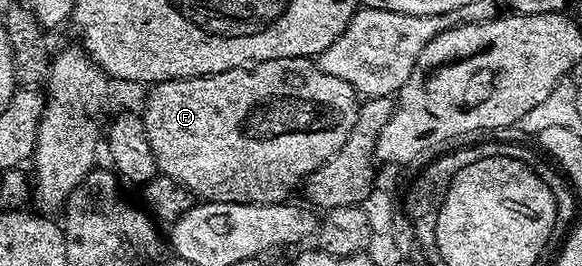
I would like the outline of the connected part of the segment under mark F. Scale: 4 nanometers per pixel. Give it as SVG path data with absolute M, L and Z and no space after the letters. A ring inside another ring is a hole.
M295 56L294 58L274 58L266 62L258 62L257 64L249 64L246 68L235 68L234 70L226 70L218 74L210 74L209 76L188 76L185 80L164 80L160 84L151 85L147 89L148 101L142 107L142 115L144 117L144 125L146 126L146 138L150 138L150 150L154 150L154 158L156 166L161 176L169 176L174 178L182 186L186 186L192 191L193 197L199 198L204 202L226 202L227 204L278 204L289 199L288 196L292 191L299 189L304 183L304 179L314 170L318 170L318 166L322 166L333 156L342 146L342 142L346 142L346 138L350 134L350 130L356 121L356 115L360 113L361 101L358 94L350 86L350 82L342 82L342 78L334 78L334 74L326 74L320 69L319 63L315 59L306 56Z

